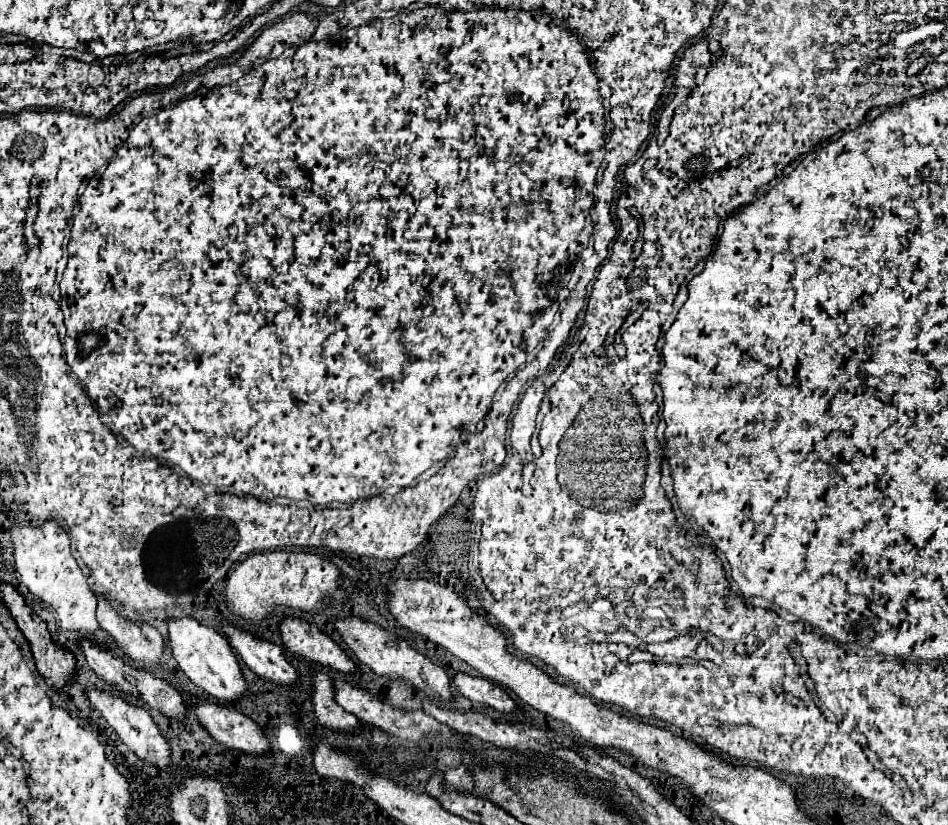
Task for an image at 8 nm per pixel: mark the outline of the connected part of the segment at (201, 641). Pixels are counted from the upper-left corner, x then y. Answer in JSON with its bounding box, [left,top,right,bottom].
[167,617,247,703]

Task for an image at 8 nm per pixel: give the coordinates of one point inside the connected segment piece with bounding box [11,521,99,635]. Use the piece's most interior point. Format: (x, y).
(42, 555)

